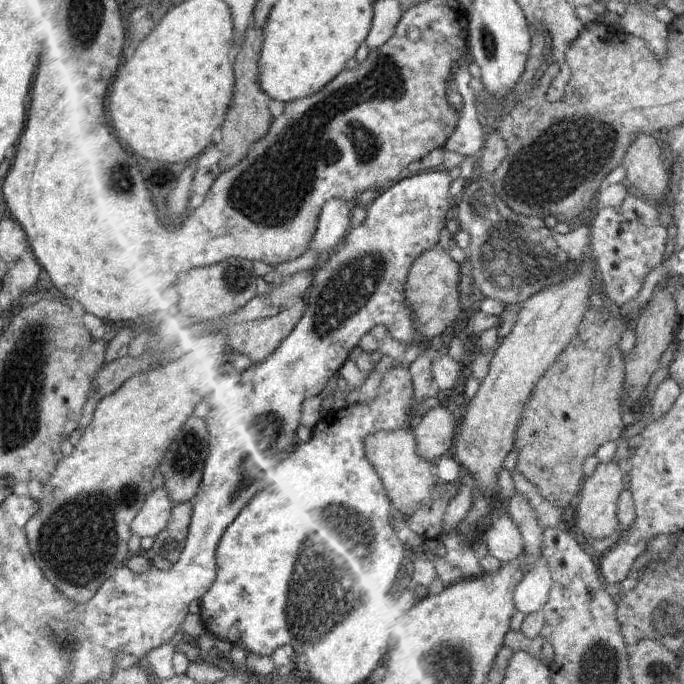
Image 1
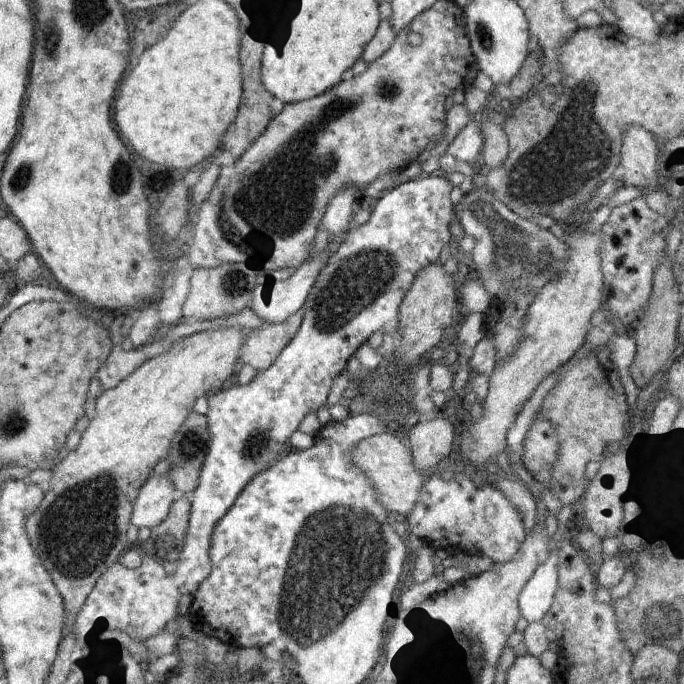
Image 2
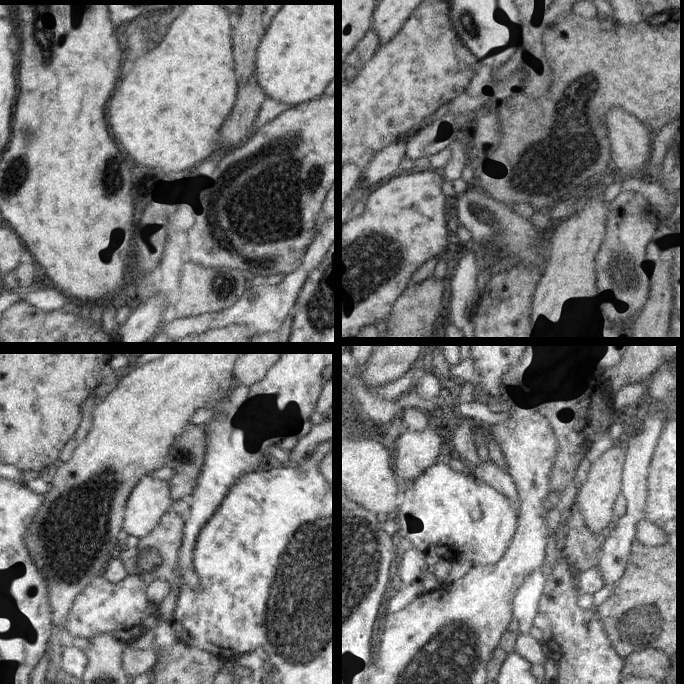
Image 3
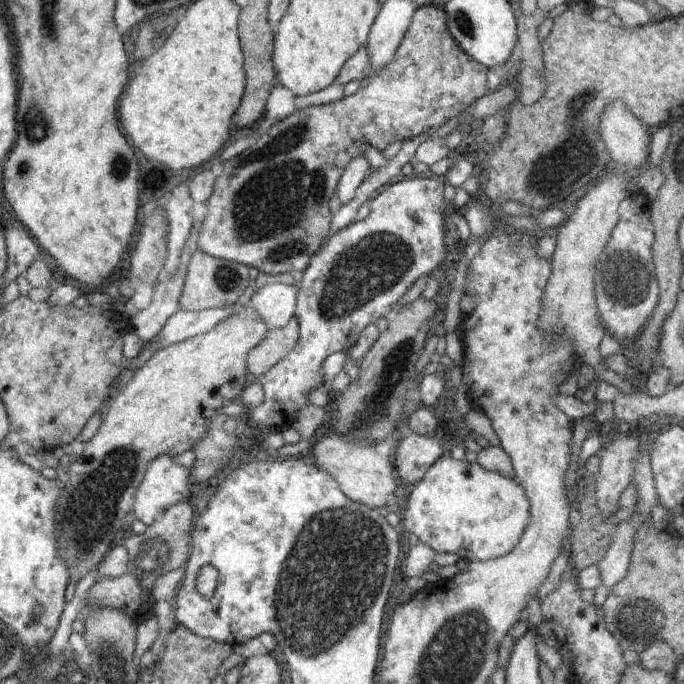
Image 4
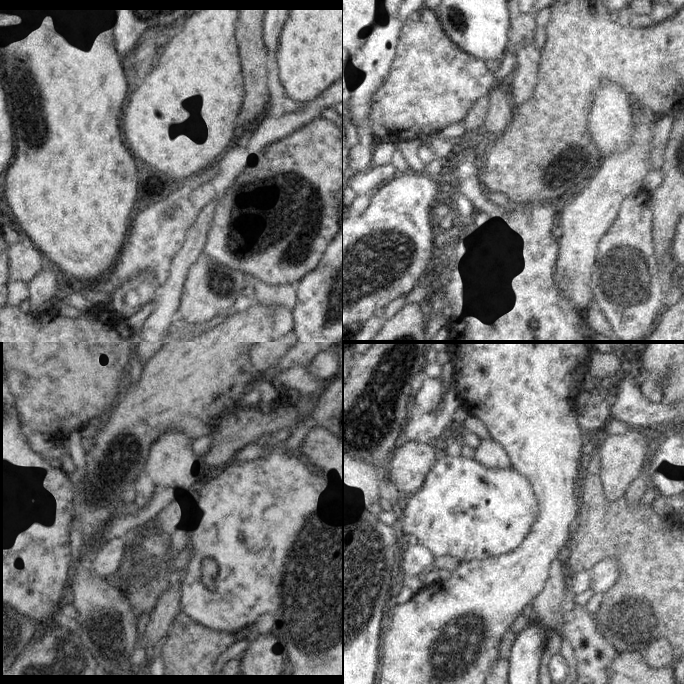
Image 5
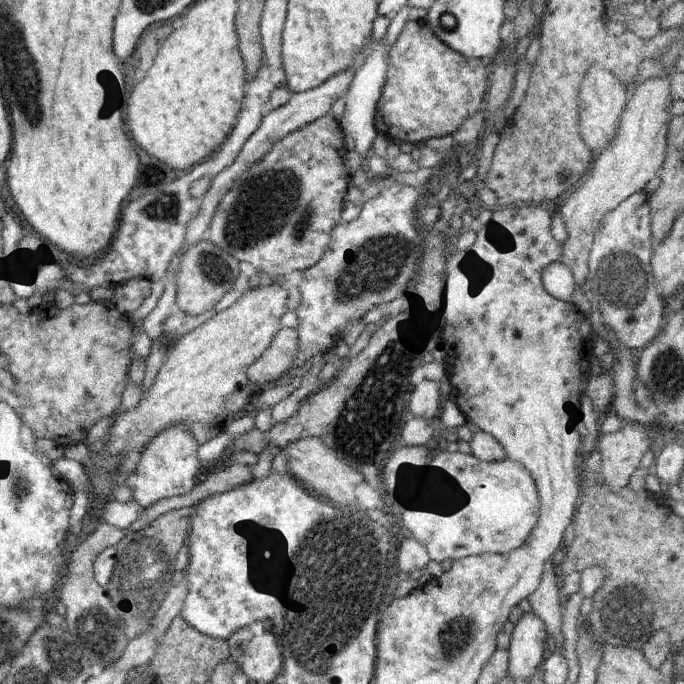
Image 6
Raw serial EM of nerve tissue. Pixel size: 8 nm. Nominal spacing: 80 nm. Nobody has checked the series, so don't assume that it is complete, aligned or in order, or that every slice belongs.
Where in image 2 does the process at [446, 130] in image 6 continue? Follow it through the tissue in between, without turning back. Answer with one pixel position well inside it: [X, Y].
[265, 211]

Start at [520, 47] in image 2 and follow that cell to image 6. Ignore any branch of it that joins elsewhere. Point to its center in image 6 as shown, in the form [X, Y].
[478, 2]

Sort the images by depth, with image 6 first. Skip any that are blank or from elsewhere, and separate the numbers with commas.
6, 5, 4, 3, 2, 1

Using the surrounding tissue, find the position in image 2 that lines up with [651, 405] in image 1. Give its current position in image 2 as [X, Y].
[654, 410]

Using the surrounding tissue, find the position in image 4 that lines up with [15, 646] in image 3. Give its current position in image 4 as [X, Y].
[26, 635]

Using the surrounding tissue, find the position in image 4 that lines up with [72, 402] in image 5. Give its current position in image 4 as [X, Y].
[69, 412]

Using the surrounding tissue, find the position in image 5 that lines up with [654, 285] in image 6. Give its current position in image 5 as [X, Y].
[655, 282]

